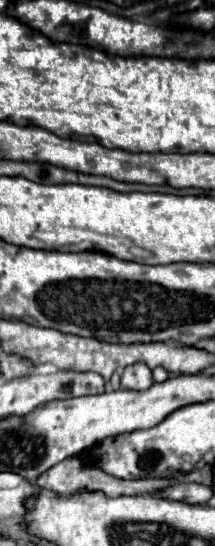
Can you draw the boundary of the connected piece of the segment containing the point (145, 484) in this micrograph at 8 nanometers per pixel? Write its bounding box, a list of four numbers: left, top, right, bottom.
[37,454,173,496]

